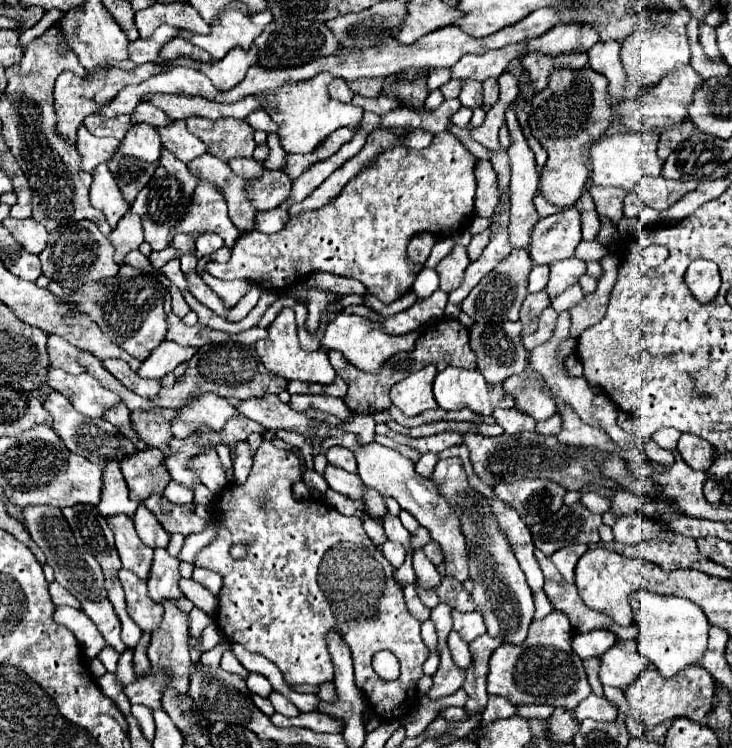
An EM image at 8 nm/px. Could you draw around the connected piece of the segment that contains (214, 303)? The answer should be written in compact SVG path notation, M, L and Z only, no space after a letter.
M194 271L192 275L188 275L186 281L188 281L190 293L192 293L202 305L206 305L210 311L214 311L214 313L216 313L218 317L222 317L222 319L228 317L230 307L226 307L226 305L222 303L222 299L218 299L218 295L214 295L214 291L210 291L210 287L206 287L206 283L198 277L196 271Z

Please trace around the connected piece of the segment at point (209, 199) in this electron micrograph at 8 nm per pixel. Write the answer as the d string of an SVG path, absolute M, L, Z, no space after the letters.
M208 181L198 183L190 211L176 227L176 233L194 233L194 231L200 233L212 231L220 235L228 249L232 249L236 239L240 237L240 231L234 229L234 225L228 219L224 195L220 193L218 187L210 185Z

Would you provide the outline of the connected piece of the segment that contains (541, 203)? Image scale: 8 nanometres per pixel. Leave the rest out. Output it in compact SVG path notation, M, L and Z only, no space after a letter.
M538 191L536 197L534 197L534 205L536 205L536 211L538 211L540 217L548 217L548 215L554 215L554 213L560 211L560 207L554 205L554 203L548 203L548 201L540 195L540 191Z

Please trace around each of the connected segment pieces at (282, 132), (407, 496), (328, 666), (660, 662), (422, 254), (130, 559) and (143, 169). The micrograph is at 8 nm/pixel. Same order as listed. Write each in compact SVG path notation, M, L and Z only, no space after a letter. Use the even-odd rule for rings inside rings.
M320 73L312 77L310 81L302 81L296 85L284 85L276 93L258 95L262 99L268 99L270 103L278 101L278 111L270 107L270 117L278 123L278 135L280 143L288 153L312 153L328 135L332 135L336 129L346 125L356 125L362 117L362 107L342 103L338 99L332 99L328 93L330 83L338 79L330 73Z
M330 429L330 437L322 443L318 443L316 439L312 441L314 469L321 475L324 474L327 465L327 460L325 460L326 449L328 447L334 447L334 445L348 447L356 455L358 473L360 473L360 477L362 477L362 481L364 481L366 487L376 489L384 497L396 499L398 505L404 511L408 511L410 515L414 515L416 521L430 531L432 539L436 543L440 543L440 547L444 551L444 559L446 559L446 565L448 565L446 571L452 577L456 577L458 581L466 581L470 577L470 571L468 571L468 557L470 557L468 555L468 543L466 543L466 537L460 531L460 525L462 525L460 523L460 517L454 513L454 509L450 507L450 503L446 501L446 497L438 491L438 487L430 479L418 475L414 471L414 463L410 459L406 459L404 455L400 455L398 451L388 449L388 447L382 447L378 443L360 445L354 439L354 435L344 433L344 431L338 431L338 429Z
M264 439L264 443L260 445L258 453L254 455L254 465L252 465L252 471L250 471L250 475L248 475L248 481L246 481L244 485L234 485L234 483L230 483L230 485L226 485L226 491L222 491L222 493L216 497L214 505L216 505L216 511L218 511L218 515L220 515L220 519L222 519L220 529L218 529L218 535L216 535L214 543L210 543L208 547L204 547L204 549L198 553L196 561L194 561L194 565L202 565L202 567L206 567L206 569L218 571L218 573L224 577L224 585L222 585L222 589L220 589L220 593L218 593L220 607L218 607L218 611L216 611L216 623L222 627L222 631L224 631L224 635L226 635L228 641L240 643L240 645L244 645L248 651L258 653L258 655L264 655L266 659L270 659L272 663L276 663L276 665L280 667L280 671L282 671L282 675L284 675L284 679L286 679L288 685L304 685L304 683L308 683L308 685L322 685L322 683L326 683L326 681L334 681L334 667L332 667L332 659L330 659L330 653L328 653L328 647L326 647L326 635L328 635L330 631L336 631L336 633L342 637L342 641L350 647L352 661L354 661L354 679L356 679L356 685L358 685L360 691L364 691L364 695L366 695L370 707L374 709L374 713L376 713L378 717L382 717L384 721L402 719L402 717L406 717L412 709L416 709L416 705L418 705L418 689L416 689L416 683L418 683L418 679L422 677L422 665L424 665L424 661L426 661L428 655L430 655L426 643L424 643L422 637L420 637L420 625L422 625L422 623L420 623L418 619L414 619L414 617L410 615L410 611L406 609L404 595L402 595L402 587L398 587L398 583L394 581L394 567L386 561L386 557L382 555L382 551L380 551L380 549L372 543L372 539L366 535L366 531L364 531L364 527L362 527L362 521L360 521L358 517L346 517L346 515L338 513L332 505L328 505L328 503L322 501L322 499L294 499L294 495L292 495L292 483L301 480L301 478L300 461L298 461L298 457L296 457L294 453L290 453L290 451L284 451L284 449L274 447L270 441ZM258 497L264 499L262 505L258 505ZM234 543L246 543L246 545L248 545L248 557L246 557L246 559L236 561L236 559L230 557L228 551L230 551L230 547L232 547ZM382 649L392 651L392 653L398 657L398 661L400 661L400 677L398 677L396 681L390 681L390 683L388 683L388 681L382 681L382 679L374 673L374 669L372 669L372 665L370 665L372 655L378 653L378 651L382 651Z
M636 591L630 595L630 605L636 615L638 625L638 651L654 663L664 679L674 677L688 665L698 665L702 653L706 651L710 623L704 611L682 597L666 597L650 591Z
M430 233L416 235L408 245L408 257L414 263L424 263L428 259L432 247L434 247L434 235L430 235Z
M116 515L116 517L108 519L108 523L116 537L116 549L118 549L122 567L136 573L140 579L148 581L154 551L138 539L132 519L126 515Z
M116 153L108 161L108 167L110 167L112 175L118 179L118 185L120 185L120 191L122 191L124 199L132 203L136 199L138 191L142 187L146 187L146 183L152 179L158 165L146 163L146 161L134 159L134 157L124 157L124 155Z

